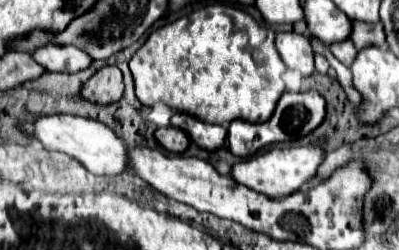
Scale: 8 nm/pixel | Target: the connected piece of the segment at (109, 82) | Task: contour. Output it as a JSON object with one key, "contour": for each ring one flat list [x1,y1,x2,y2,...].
{"contour":[[102,66,90,78,90,84,82,86,82,96,98,104,116,102,120,100,122,92,124,92,122,72,116,66]]}

